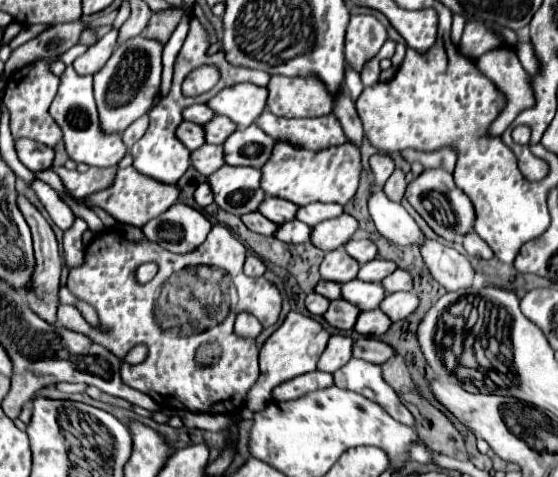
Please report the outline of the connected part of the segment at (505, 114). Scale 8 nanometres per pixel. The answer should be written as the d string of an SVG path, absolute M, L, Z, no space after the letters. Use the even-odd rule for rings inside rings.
M499 47L481 55L479 59L475 59L475 67L487 73L489 79L495 81L495 87L505 95L503 111L487 131L489 135L501 135L519 115L519 111L531 107L535 101L529 87L529 75L521 67L511 47Z

